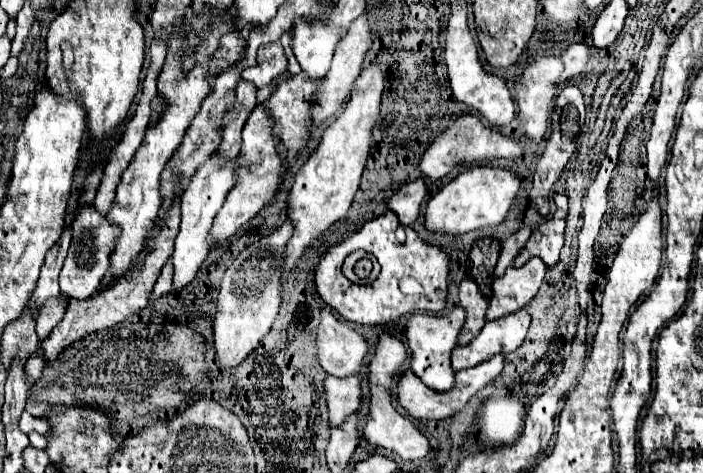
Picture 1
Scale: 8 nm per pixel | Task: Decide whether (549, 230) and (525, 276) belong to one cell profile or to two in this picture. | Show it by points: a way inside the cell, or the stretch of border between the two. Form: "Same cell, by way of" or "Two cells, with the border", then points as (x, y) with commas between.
Two cells, with the border (513, 265), (514, 267), (520, 268), (523, 267), (528, 261), (530, 261), (530, 259), (533, 259), (534, 257), (539, 257), (547, 265), (547, 268)

